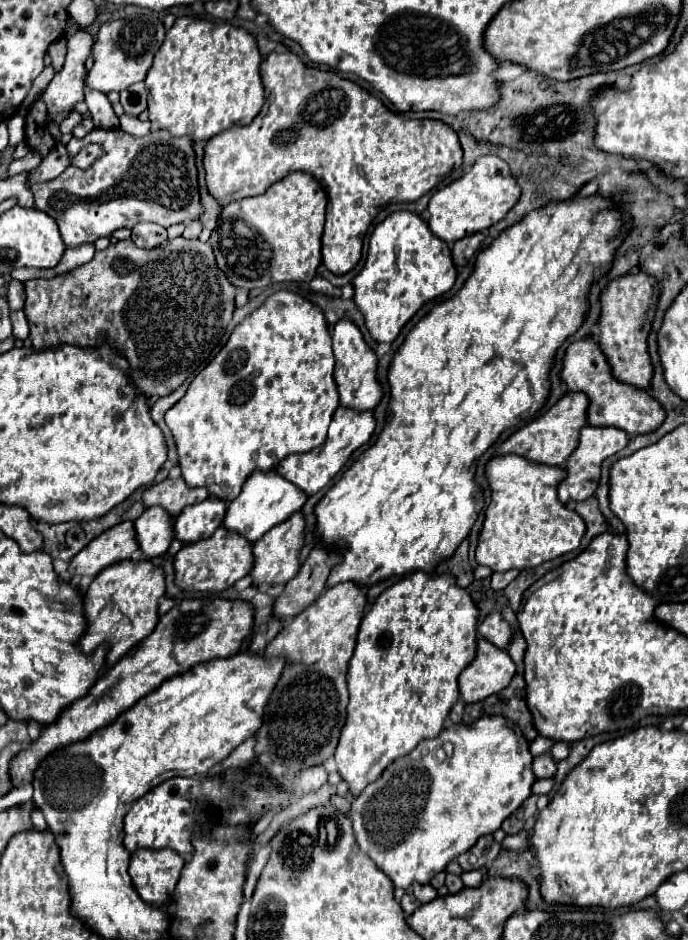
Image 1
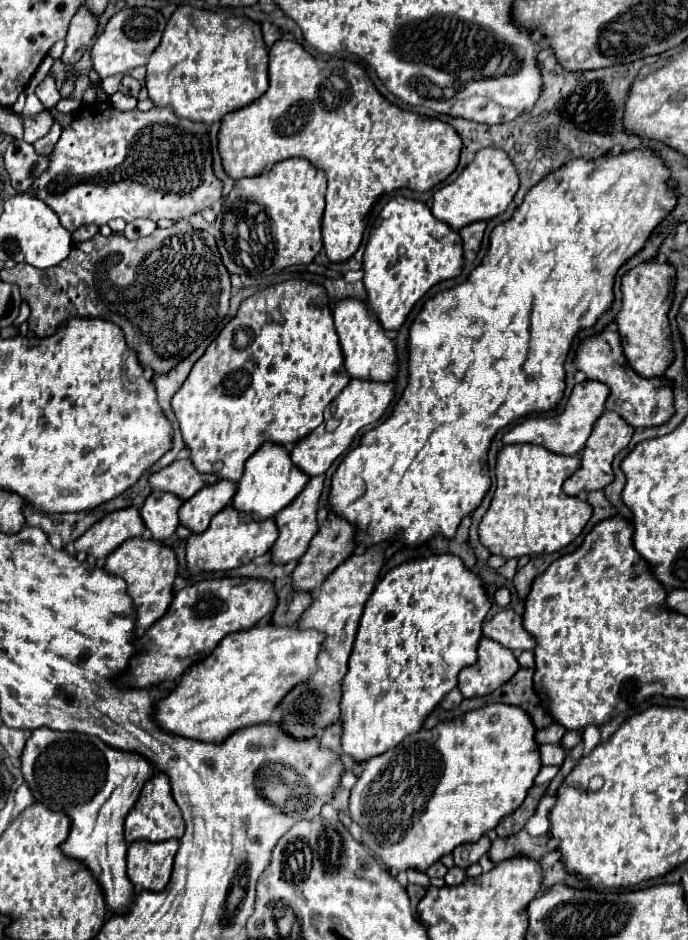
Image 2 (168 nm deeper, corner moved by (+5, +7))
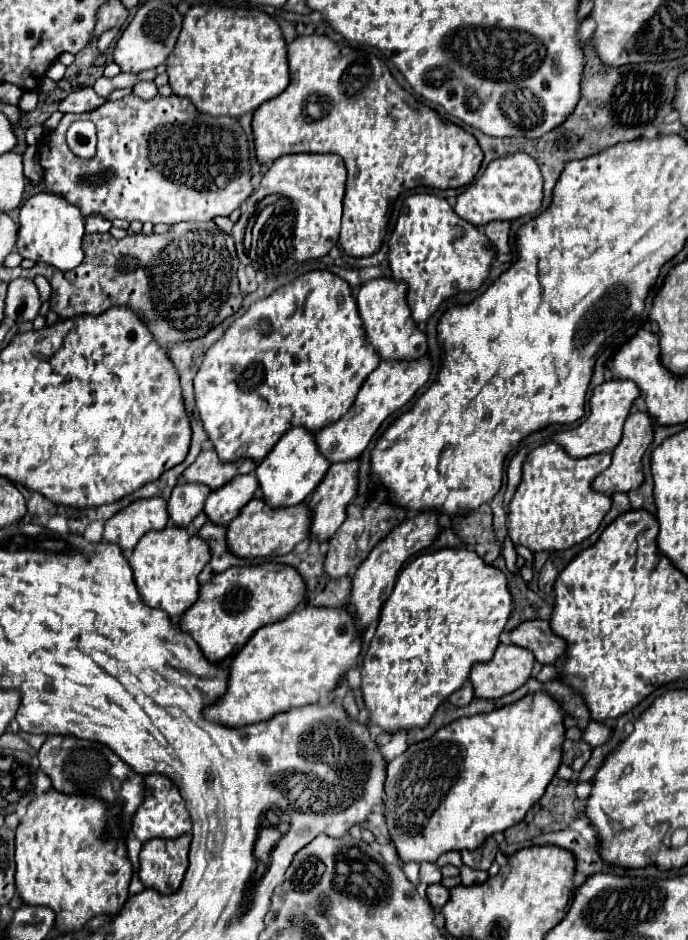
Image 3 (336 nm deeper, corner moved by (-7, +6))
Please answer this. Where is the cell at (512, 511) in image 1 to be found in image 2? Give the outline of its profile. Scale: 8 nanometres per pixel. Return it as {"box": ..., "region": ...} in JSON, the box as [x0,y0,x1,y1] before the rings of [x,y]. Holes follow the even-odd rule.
{"box":[478,445,592,559],"region":[[[506,445],[498,453],[496,461],[496,493],[492,499],[490,509],[486,511],[478,533],[484,547],[490,549],[492,555],[502,555],[506,559],[522,557],[522,555],[538,555],[538,553],[554,553],[568,543],[572,543],[582,529],[586,527],[588,519],[592,517],[590,503],[570,497],[564,493],[562,485],[568,477],[572,477],[580,469],[580,457],[578,455],[554,455],[544,447],[538,445]]]}

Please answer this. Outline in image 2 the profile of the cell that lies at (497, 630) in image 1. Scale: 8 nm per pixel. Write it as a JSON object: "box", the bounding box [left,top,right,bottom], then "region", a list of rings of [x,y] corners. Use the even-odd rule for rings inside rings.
{"box":[482,609,536,651],"region":[[[512,609],[498,613],[484,625],[482,631],[486,637],[506,645],[512,651],[532,651],[536,647],[536,639],[522,627],[522,617]]]}

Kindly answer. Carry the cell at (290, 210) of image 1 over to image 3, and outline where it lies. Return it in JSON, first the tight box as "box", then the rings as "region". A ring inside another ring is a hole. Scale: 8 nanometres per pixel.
{"box":[232,154,346,278],"region":[[[286,154],[272,162],[232,228],[238,260],[274,278],[294,262],[326,256],[338,242],[346,166],[334,154]]]}

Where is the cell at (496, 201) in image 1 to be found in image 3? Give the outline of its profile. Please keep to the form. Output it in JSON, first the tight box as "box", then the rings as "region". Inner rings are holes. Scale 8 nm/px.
{"box":[454,152,542,226],"region":[[[524,152],[496,158],[488,164],[486,172],[466,186],[456,198],[454,212],[474,226],[484,226],[492,220],[516,220],[524,214],[532,214],[542,204],[542,174],[532,156]]]}

